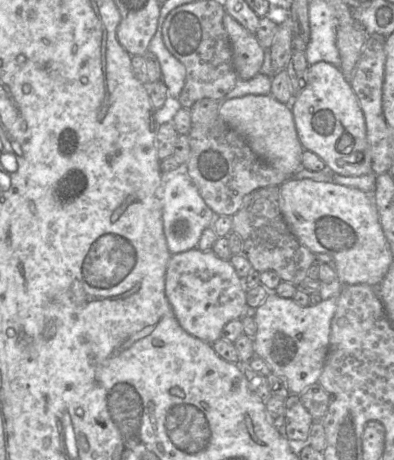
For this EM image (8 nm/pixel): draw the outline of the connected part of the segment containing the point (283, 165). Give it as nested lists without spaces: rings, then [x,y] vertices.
[[[245,95],[225,100],[219,107],[219,117],[239,133],[254,153],[287,177],[293,177],[301,168],[301,145],[293,114],[287,105],[269,95]]]

